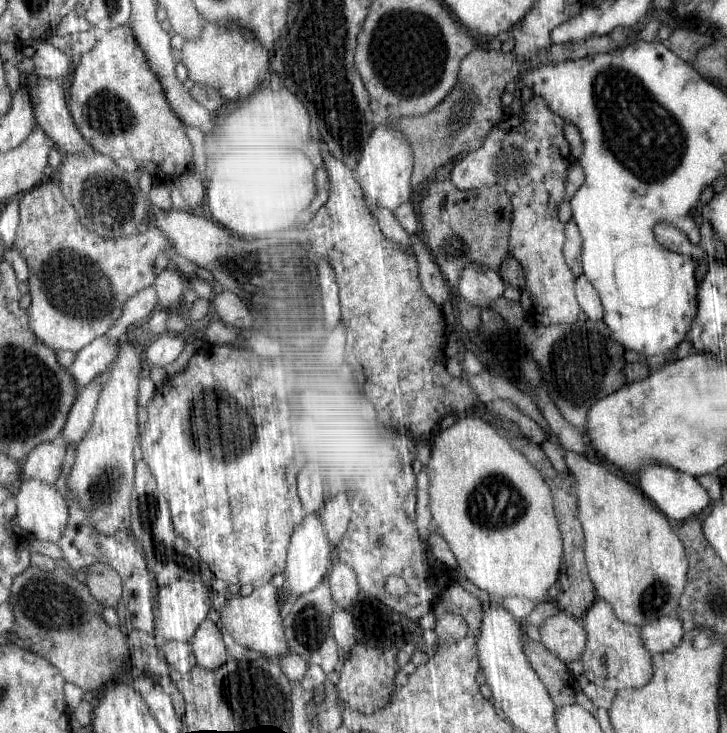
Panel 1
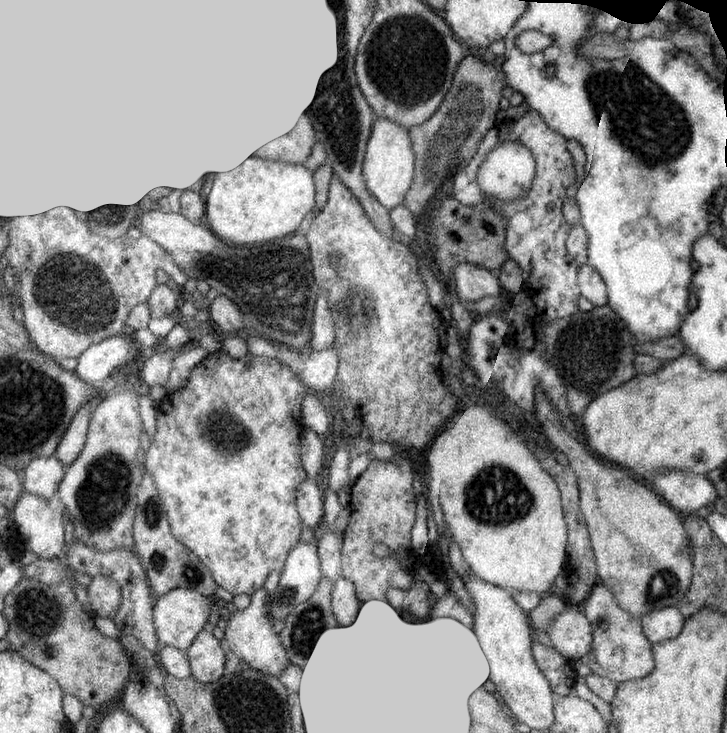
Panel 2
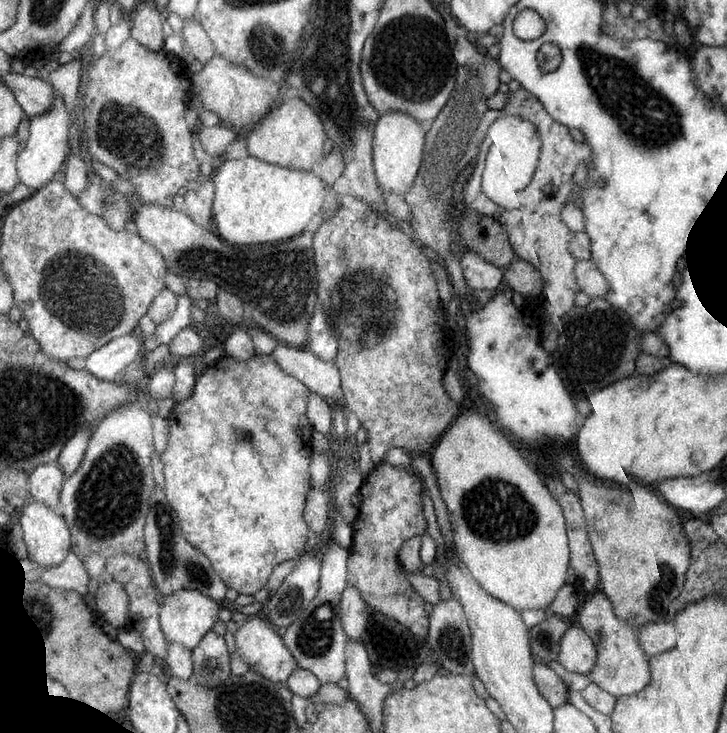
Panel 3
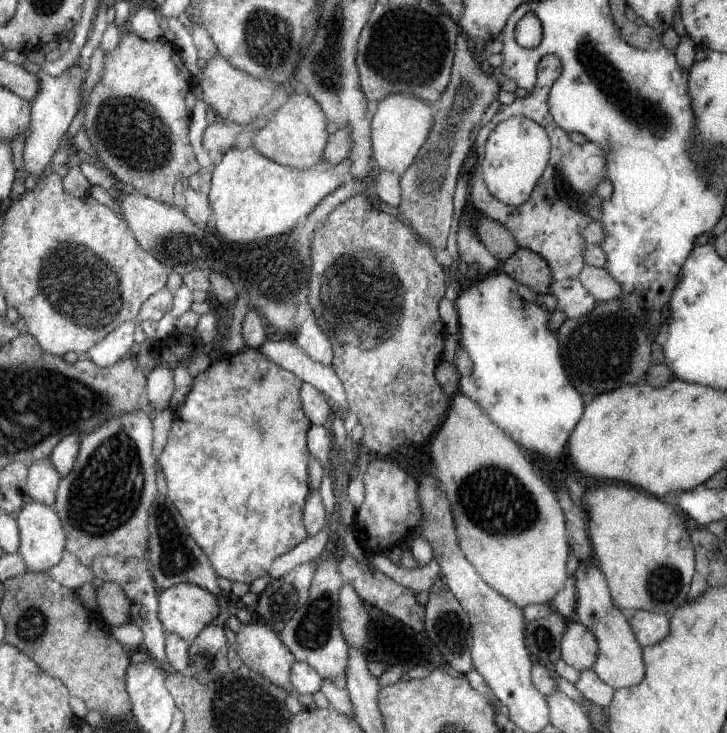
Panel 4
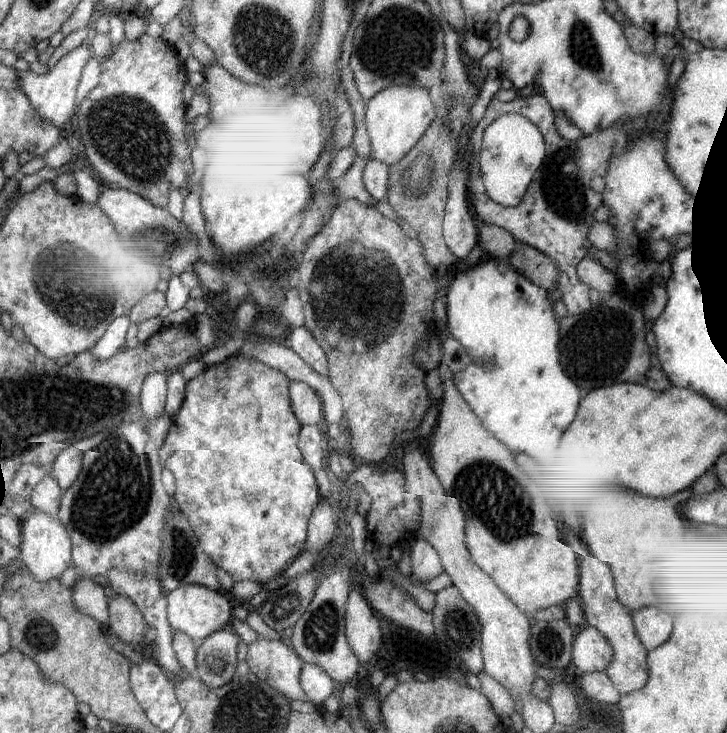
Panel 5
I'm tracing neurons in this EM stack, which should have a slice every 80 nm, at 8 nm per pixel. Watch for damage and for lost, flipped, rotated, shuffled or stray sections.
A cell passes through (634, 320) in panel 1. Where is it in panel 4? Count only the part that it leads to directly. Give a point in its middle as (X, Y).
(635, 104)

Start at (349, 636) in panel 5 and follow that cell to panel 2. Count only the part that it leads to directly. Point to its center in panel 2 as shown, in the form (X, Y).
(345, 604)

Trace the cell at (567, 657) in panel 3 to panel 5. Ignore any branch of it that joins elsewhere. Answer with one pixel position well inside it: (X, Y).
(592, 651)

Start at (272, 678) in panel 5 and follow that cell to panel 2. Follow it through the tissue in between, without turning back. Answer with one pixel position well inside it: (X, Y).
(248, 635)

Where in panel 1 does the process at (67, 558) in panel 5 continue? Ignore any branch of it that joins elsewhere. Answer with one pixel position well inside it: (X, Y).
(43, 512)

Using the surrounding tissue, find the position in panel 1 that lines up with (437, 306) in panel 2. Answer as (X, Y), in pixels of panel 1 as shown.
(440, 299)

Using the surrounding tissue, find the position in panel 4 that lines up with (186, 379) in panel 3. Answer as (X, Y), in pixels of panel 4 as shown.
(183, 371)

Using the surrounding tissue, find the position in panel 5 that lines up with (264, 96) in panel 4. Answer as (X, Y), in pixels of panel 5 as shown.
(257, 95)

